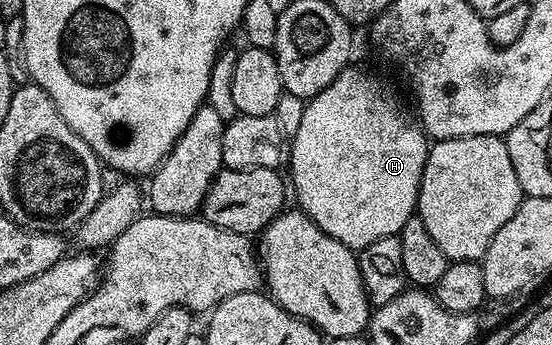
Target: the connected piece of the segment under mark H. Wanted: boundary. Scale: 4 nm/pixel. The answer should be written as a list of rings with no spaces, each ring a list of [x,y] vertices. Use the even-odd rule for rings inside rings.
[[[346,66],[333,79],[331,86],[327,86],[322,92],[315,94],[307,101],[299,128],[291,133],[291,145],[287,150],[287,168],[289,164],[287,176],[291,181],[292,195],[293,192],[297,195],[296,207],[300,211],[306,212],[311,218],[311,222],[315,222],[315,226],[319,226],[319,230],[323,230],[323,234],[331,234],[331,238],[335,238],[335,242],[343,242],[343,246],[360,250],[371,246],[371,242],[379,242],[379,238],[398,235],[403,230],[403,222],[407,222],[407,218],[411,218],[416,213],[419,182],[423,178],[423,166],[427,162],[431,140],[430,137],[426,136],[424,128],[414,119],[411,112],[411,117],[409,117],[408,110],[397,101],[396,94],[385,89],[383,81],[376,80],[371,73],[364,72],[361,68],[353,67]]]

